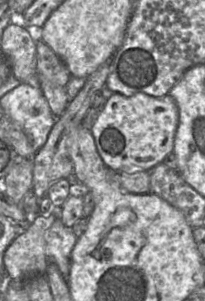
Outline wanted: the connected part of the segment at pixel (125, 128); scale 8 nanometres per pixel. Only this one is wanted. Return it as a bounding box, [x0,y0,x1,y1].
[92,93,179,171]

